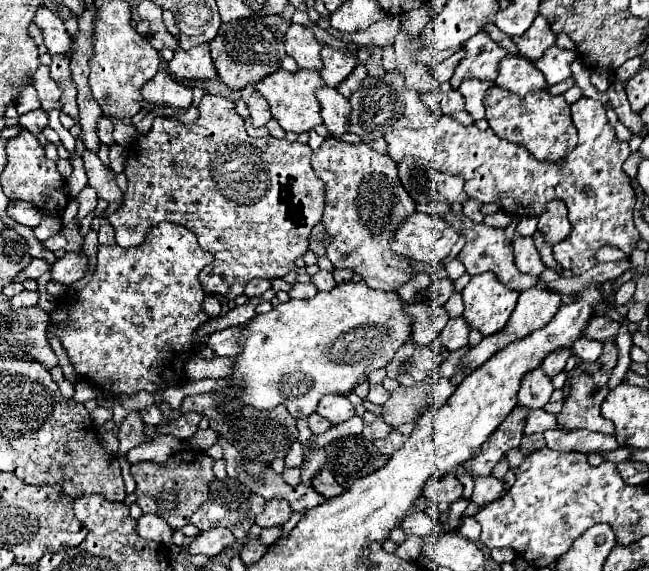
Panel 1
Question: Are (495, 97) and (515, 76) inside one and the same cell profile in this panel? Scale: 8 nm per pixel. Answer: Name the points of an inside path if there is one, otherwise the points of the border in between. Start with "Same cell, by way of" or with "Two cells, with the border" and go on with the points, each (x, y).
Two cells, with the border (495, 85), (499, 86), (500, 88), (504, 88), (504, 90), (513, 92), (515, 95), (518, 95), (519, 97), (524, 97), (529, 91), (547, 88)

